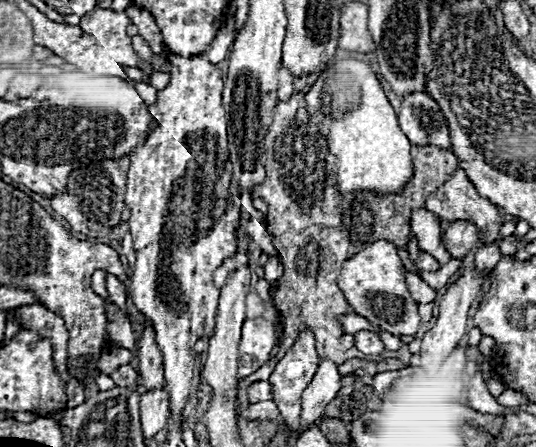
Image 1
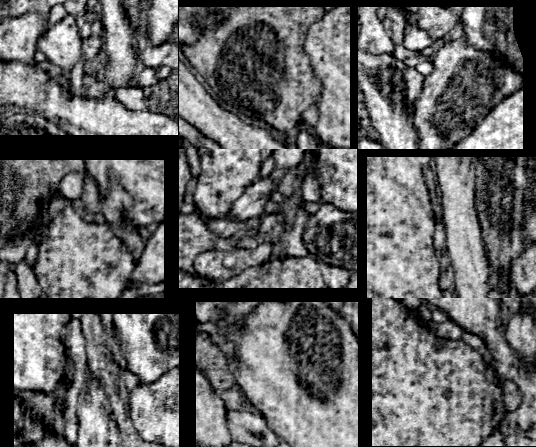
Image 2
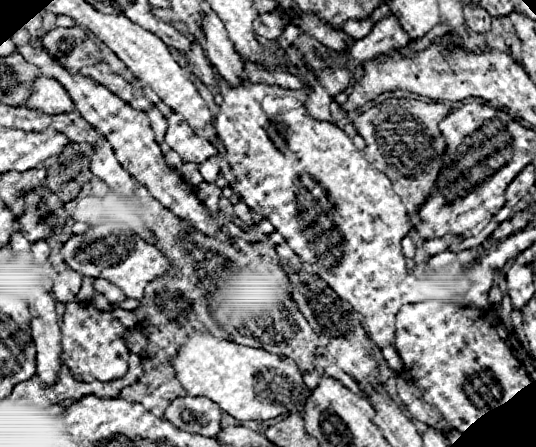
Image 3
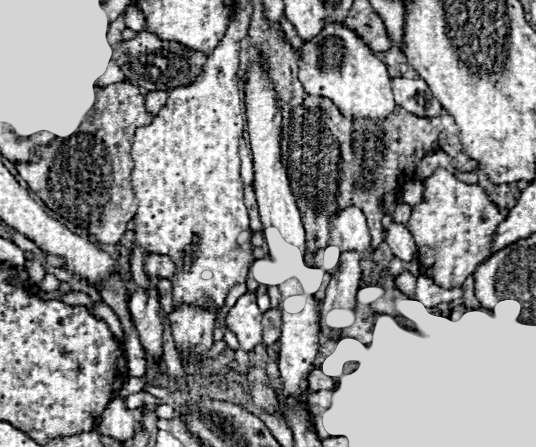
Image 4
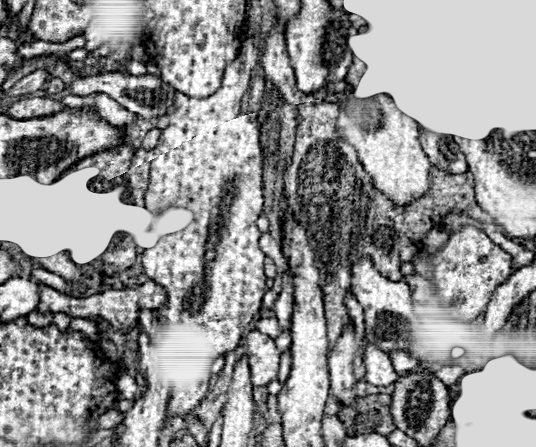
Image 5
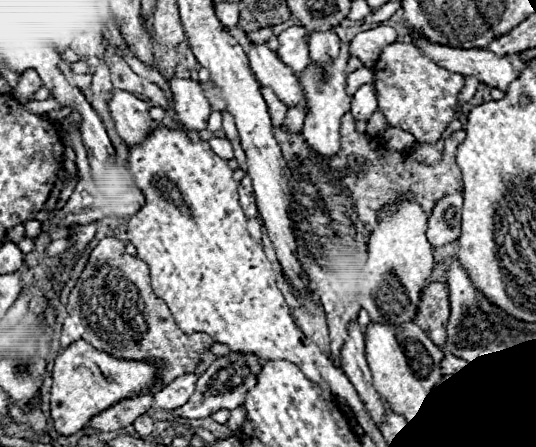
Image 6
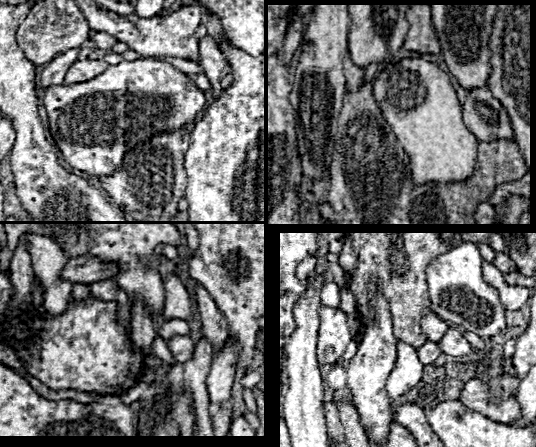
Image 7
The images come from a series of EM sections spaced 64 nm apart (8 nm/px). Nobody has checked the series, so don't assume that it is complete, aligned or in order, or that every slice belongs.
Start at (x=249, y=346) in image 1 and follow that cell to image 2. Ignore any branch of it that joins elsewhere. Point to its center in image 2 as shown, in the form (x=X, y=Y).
(x=62, y=43)

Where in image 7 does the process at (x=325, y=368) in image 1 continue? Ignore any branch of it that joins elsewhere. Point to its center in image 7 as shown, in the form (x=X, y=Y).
(x=405, y=376)

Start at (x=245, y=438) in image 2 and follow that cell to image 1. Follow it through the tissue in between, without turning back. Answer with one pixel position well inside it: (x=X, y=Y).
(x=420, y=119)

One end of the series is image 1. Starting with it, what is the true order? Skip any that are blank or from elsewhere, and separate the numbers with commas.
1, 7, 3, 5, 6, 4, 2

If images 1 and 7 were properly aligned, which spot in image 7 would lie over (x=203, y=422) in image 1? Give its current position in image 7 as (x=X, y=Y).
(x=285, y=415)

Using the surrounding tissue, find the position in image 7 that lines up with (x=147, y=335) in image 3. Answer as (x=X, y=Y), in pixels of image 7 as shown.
(x=466, y=204)

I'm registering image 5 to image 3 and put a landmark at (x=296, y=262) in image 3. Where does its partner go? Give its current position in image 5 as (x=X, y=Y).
(x=268, y=196)

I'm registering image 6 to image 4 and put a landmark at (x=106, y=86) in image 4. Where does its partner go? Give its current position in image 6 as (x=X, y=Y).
(x=176, y=382)

